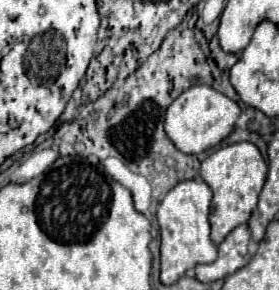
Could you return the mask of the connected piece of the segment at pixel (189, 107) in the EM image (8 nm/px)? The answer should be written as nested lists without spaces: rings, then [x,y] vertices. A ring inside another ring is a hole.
[[[191,86],[185,90],[169,108],[165,118],[165,132],[171,142],[185,154],[201,154],[205,150],[215,148],[221,140],[225,140],[241,114],[237,102],[227,98],[225,94],[217,92],[211,86]]]

